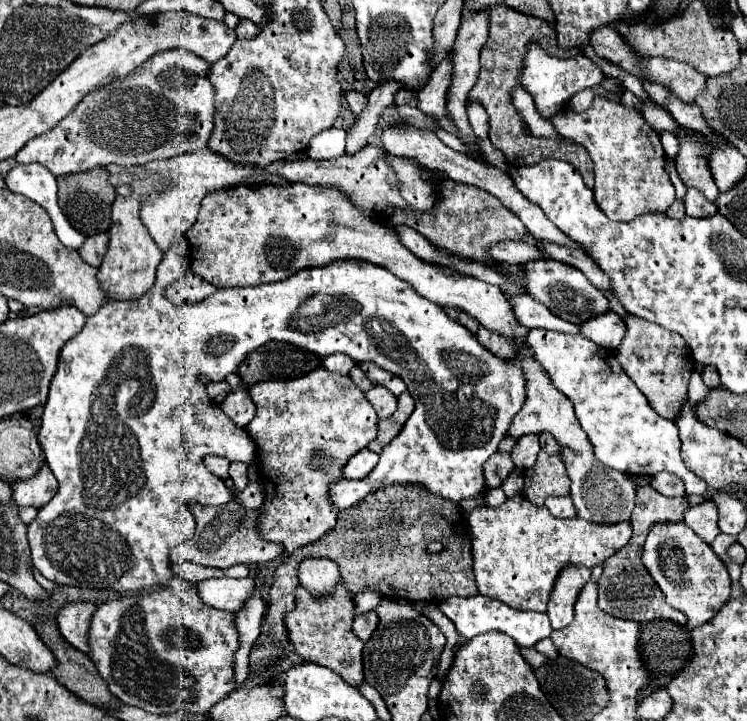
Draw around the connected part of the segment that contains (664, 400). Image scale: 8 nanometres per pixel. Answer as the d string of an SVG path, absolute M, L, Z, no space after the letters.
M627 314L623 322L627 330L621 344L615 350L619 364L637 384L637 388L645 394L651 408L659 412L663 418L675 420L687 398L687 384L695 368L695 360L691 358L687 342L683 342L679 334L665 330L663 326L655 326L653 322L635 318L633 314Z

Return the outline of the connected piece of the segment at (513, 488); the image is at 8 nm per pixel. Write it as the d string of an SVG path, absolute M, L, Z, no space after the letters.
M513 470L513 474L509 476L509 482L503 482L501 488L507 492L507 498L511 498L515 494L521 494L521 490L523 490L523 476L521 476L521 472Z

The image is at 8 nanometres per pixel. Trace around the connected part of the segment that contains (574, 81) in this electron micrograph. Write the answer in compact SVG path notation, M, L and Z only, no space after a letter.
M539 42L527 44L527 52L519 68L519 84L533 96L535 106L543 118L551 118L561 108L565 108L567 102L573 98L573 94L577 94L577 90L599 86L603 80L605 80L605 74L585 54L577 54L573 58L555 58L547 54L547 50Z

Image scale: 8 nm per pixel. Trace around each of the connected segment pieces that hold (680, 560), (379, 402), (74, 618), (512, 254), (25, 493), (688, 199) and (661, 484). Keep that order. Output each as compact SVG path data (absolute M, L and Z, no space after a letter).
M657 522L651 526L651 532L643 548L643 566L649 570L657 586L663 590L665 600L683 610L689 618L689 630L709 622L719 606L723 606L731 596L731 580L725 564L717 558L707 542L703 542L689 526L683 522Z
M373 386L369 392L365 392L365 396L373 404L373 408L377 410L377 416L381 420L389 418L395 412L397 398L391 396L391 394L387 394L387 390L383 390L383 386Z
M67 602L57 612L57 624L63 638L83 652L87 652L87 622L91 620L93 610L93 602Z
M535 238L525 240L525 242L503 240L503 242L497 242L495 246L491 246L487 254L495 262L529 262L529 260L543 258L543 254L539 254L539 250L535 250Z
M43 464L33 478L17 480L11 484L13 500L19 508L23 508L23 506L33 506L33 508L45 506L55 496L57 488L59 488L57 478L53 476L53 472L47 464Z
M687 188L683 204L685 204L687 216L693 216L693 218L707 218L717 212L715 202L709 202L697 188Z
M667 472L655 474L651 478L651 486L663 496L685 496L683 482L679 478L675 478L673 474L667 474Z

